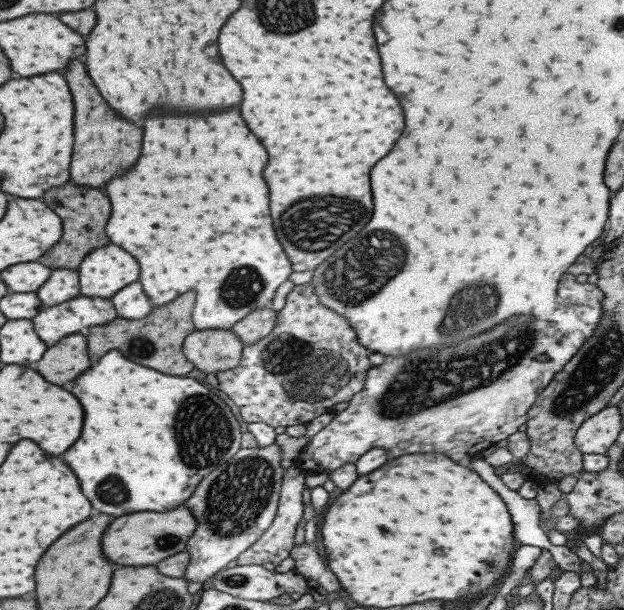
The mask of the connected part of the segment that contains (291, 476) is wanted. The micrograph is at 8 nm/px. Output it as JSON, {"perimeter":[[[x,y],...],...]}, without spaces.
{"perimeter":[[[295,464],[286,468],[285,473],[282,475],[275,518],[272,520],[271,526],[252,546],[249,546],[235,559],[236,566],[252,564],[273,571],[281,561],[289,556],[289,552],[291,552],[293,547],[293,535],[295,535],[297,524],[302,519],[304,510],[301,501],[301,493],[303,493],[304,488],[304,475],[305,473]]]}

